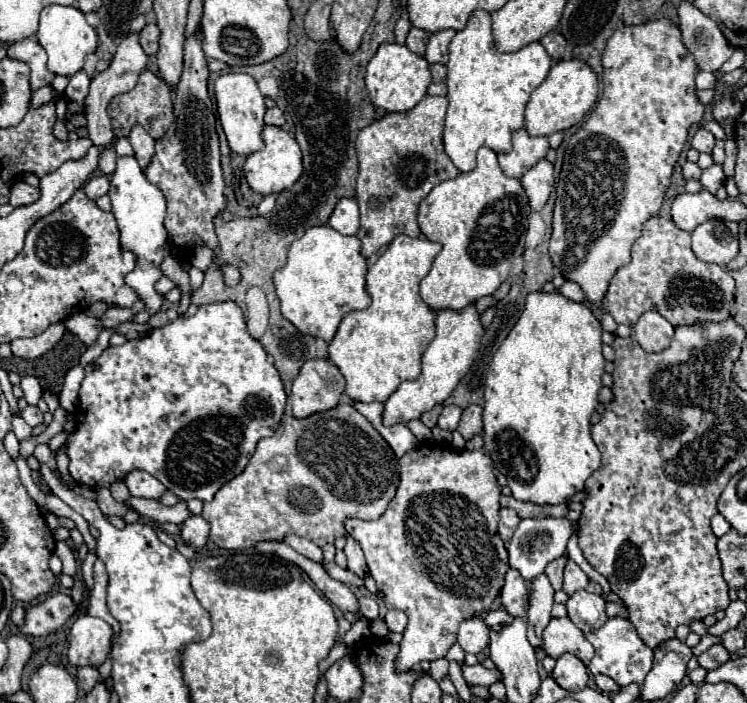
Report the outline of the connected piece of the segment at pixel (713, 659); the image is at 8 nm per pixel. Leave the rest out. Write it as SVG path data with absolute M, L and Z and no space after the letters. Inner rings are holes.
M714 644L704 654L698 656L698 666L706 668L706 670L714 670L714 668L718 668L720 664L724 664L728 660L730 660L730 654L726 652L726 648L722 644Z

